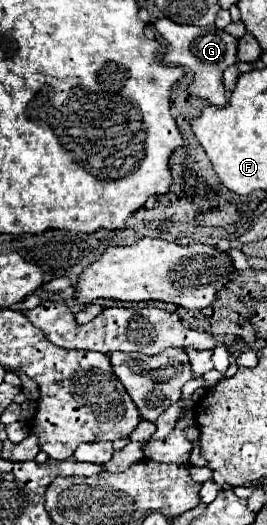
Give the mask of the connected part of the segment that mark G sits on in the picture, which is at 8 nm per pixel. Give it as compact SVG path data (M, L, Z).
M167 17L157 19L155 29L161 33L161 37L167 41L167 51L163 55L165 61L185 67L193 73L193 81L189 83L187 91L195 97L201 97L209 101L215 107L227 105L225 99L225 87L223 87L223 71L237 61L237 39L225 33L223 29L217 29L215 25L209 27L197 27L197 25L179 25Z

